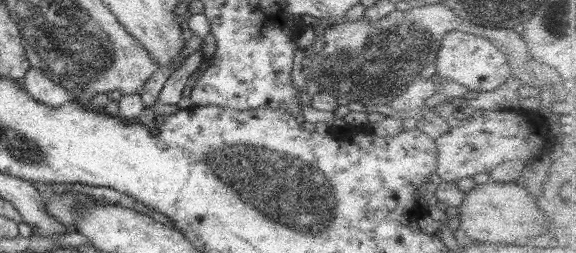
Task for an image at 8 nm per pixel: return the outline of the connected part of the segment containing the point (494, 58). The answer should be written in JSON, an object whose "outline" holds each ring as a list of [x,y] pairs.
{"outline":[[[453,30],[443,36],[443,41],[435,59],[436,75],[439,78],[459,83],[468,91],[478,93],[493,91],[497,86],[511,84],[507,55],[499,51],[486,37],[469,31]]]}

